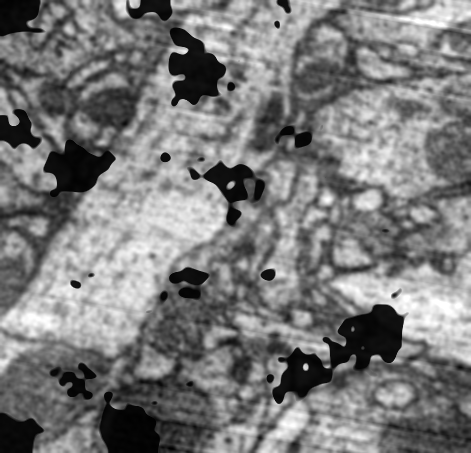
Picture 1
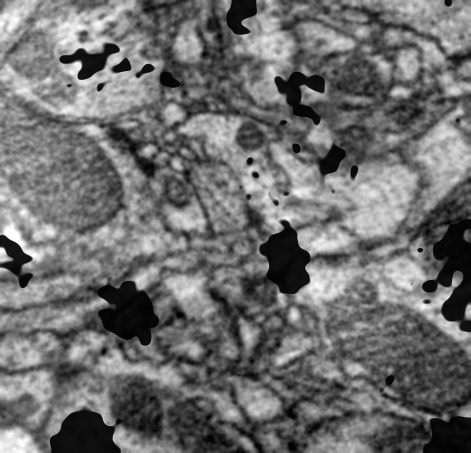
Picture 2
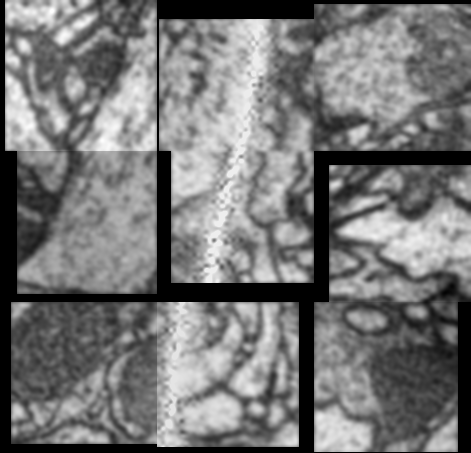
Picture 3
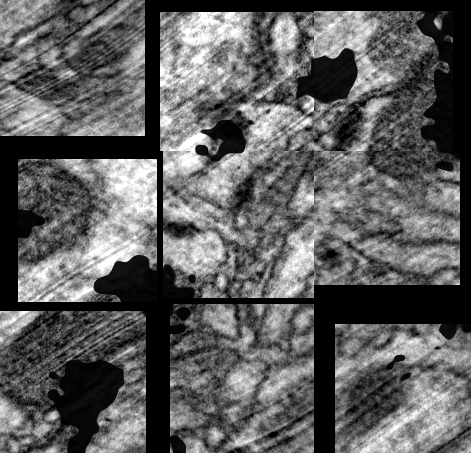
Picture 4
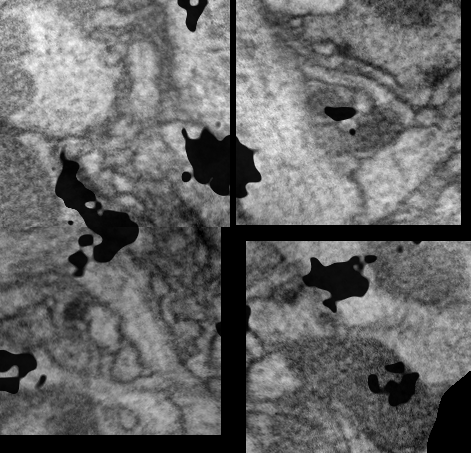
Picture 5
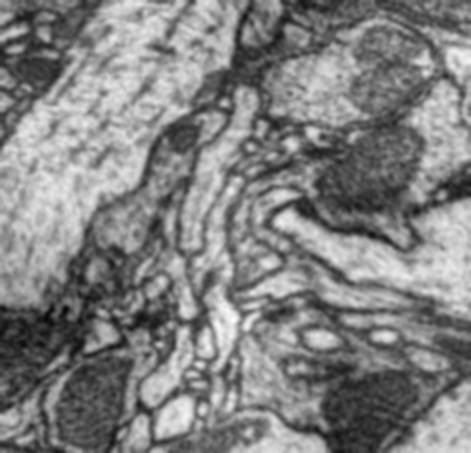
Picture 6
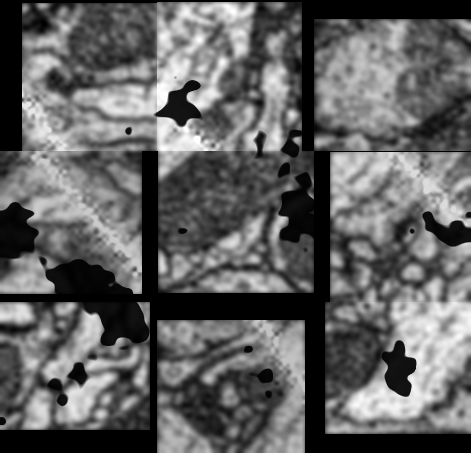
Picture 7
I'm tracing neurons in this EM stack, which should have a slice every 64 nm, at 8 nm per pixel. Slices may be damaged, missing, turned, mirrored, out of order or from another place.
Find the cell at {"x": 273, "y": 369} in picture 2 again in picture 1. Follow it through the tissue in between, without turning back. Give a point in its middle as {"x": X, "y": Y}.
{"x": 153, "y": 365}

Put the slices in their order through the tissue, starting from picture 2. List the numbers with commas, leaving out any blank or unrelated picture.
2, 4, 5, 7, 6, 3, 1

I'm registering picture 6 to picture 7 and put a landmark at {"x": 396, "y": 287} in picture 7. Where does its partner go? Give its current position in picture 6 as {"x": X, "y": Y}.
{"x": 147, "y": 296}

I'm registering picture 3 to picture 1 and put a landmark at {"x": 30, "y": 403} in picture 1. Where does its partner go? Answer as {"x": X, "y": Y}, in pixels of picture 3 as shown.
{"x": 45, "y": 350}

